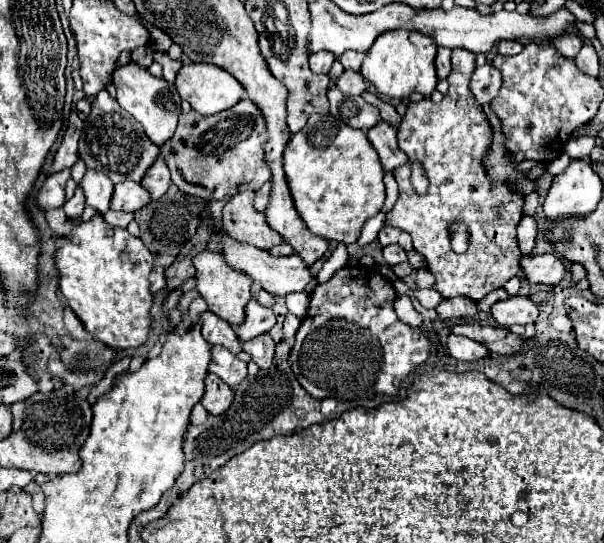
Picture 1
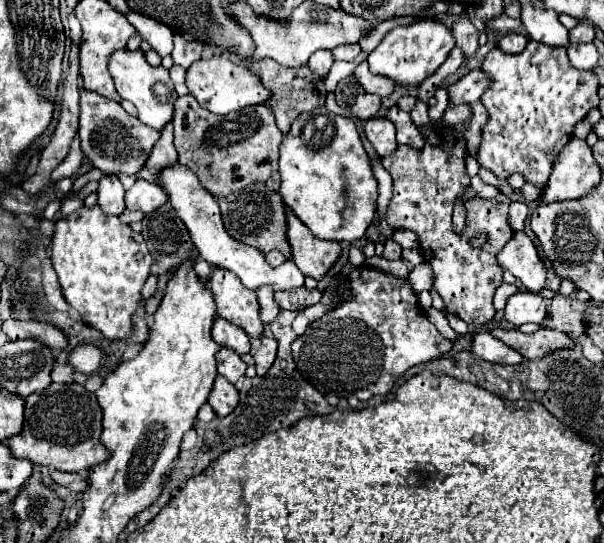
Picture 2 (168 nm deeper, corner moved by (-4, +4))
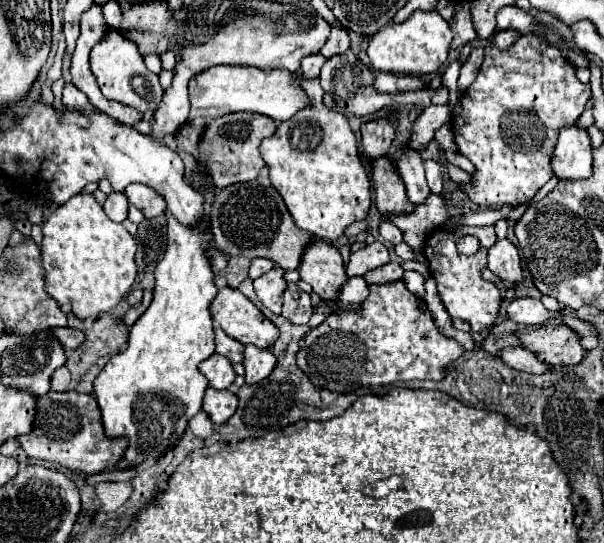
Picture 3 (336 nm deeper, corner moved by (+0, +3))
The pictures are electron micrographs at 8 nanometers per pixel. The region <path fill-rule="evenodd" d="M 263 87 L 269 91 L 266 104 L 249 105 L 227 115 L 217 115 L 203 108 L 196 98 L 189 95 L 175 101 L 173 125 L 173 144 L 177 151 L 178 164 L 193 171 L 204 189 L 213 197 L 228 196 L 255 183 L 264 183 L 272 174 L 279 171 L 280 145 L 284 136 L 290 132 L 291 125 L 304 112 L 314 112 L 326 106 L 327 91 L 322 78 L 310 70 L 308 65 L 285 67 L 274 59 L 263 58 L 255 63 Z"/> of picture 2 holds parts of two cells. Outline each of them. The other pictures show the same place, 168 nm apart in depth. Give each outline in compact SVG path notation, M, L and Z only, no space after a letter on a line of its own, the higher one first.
M263 58L255 63L263 87L269 91L269 99L266 104L273 113L276 125L278 125L283 136L288 134L292 123L304 112L314 112L320 107L326 106L327 91L322 78L310 70L308 65L301 67L285 67L274 59Z
M191 94L184 95L175 101L171 123L178 164L193 171L202 187L215 198L231 195L255 183L266 184L266 180L279 171L280 145L284 136L276 125L273 113L265 104L249 105L227 115L217 115L203 108Z

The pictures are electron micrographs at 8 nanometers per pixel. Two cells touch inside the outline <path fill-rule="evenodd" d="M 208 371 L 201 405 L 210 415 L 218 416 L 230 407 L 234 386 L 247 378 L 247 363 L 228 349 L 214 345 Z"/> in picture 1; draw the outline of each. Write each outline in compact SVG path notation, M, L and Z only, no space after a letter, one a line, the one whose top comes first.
M220 345L212 346L209 373L220 377L225 385L234 388L235 385L247 378L247 363L238 359L228 349Z
M209 373L205 380L205 393L202 396L201 405L210 415L218 416L224 413L234 399L233 388L229 388L224 381Z

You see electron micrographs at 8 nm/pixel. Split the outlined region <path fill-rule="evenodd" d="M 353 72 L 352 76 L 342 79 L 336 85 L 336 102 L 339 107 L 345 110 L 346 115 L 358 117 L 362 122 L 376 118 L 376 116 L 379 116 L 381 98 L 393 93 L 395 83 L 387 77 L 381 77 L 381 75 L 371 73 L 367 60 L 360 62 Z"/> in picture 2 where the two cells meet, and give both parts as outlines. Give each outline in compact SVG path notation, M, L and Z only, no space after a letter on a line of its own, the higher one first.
M367 60L360 62L353 72L353 76L357 79L357 84L360 84L361 88L364 88L365 93L379 95L380 98L393 93L395 83L387 77L371 73Z
M352 75L339 81L336 85L335 98L346 115L358 117L362 122L379 116L381 98L379 95L365 93Z

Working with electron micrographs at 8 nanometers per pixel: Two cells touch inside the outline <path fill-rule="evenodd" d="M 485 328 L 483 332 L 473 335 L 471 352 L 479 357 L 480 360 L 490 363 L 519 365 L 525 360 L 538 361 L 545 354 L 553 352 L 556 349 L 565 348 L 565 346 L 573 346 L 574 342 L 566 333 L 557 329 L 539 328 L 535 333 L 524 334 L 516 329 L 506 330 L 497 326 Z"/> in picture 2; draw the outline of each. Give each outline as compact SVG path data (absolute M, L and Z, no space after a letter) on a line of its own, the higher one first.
M492 327L489 329L492 336L518 351L524 360L538 361L553 350L575 345L566 333L557 329L541 327L535 333L526 335L517 328L506 330L493 327L494 329Z
M488 328L473 337L471 352L480 360L509 365L519 365L525 361L518 351L504 345L499 339L495 339Z

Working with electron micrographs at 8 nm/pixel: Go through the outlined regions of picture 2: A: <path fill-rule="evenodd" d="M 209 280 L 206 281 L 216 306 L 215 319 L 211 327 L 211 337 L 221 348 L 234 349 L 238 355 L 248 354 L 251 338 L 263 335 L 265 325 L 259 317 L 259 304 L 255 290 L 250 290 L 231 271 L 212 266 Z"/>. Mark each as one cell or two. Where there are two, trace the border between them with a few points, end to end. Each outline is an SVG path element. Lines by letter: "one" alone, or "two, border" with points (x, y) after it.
A: two, border (217, 316), (234, 322), (250, 338)

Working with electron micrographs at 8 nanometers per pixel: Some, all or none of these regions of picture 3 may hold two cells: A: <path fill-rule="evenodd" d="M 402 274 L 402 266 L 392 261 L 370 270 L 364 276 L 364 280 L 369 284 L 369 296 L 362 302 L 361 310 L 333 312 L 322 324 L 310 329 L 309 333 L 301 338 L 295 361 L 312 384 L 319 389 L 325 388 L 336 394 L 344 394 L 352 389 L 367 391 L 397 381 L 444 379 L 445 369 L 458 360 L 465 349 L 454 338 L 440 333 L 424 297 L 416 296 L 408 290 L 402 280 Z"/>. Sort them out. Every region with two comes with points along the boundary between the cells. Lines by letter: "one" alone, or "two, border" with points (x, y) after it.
A: two, border (401, 280), (398, 279), (381, 284), (372, 283), (369, 285)

